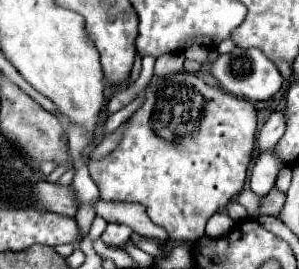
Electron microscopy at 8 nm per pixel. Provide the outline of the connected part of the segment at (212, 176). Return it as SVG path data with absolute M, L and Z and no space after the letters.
M182 71L168 77L154 75L144 91L142 107L126 121L118 147L102 159L88 157L88 171L104 201L140 203L146 207L148 217L168 231L170 239L194 243L204 233L206 221L214 213L226 209L242 191L256 143L256 127L256 109L250 101L206 85L194 73Z

